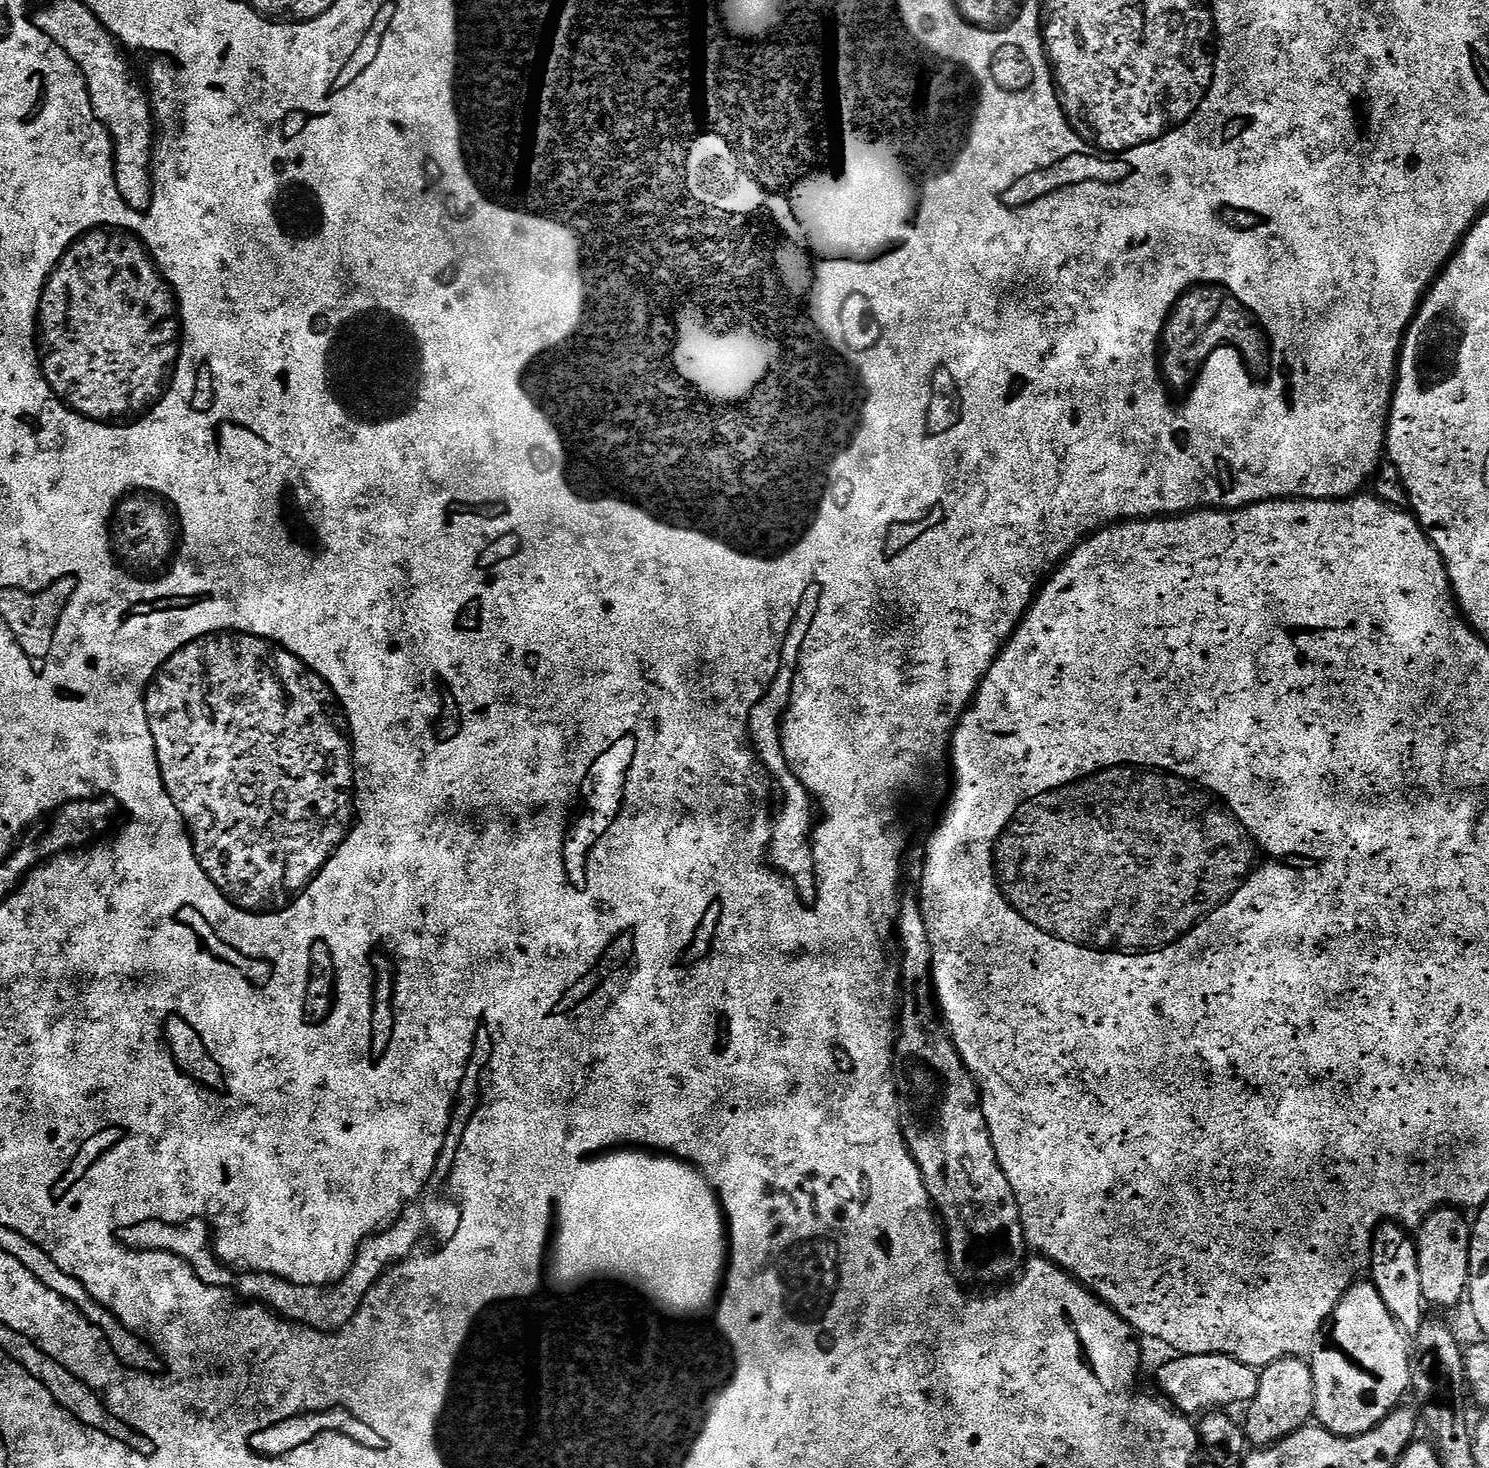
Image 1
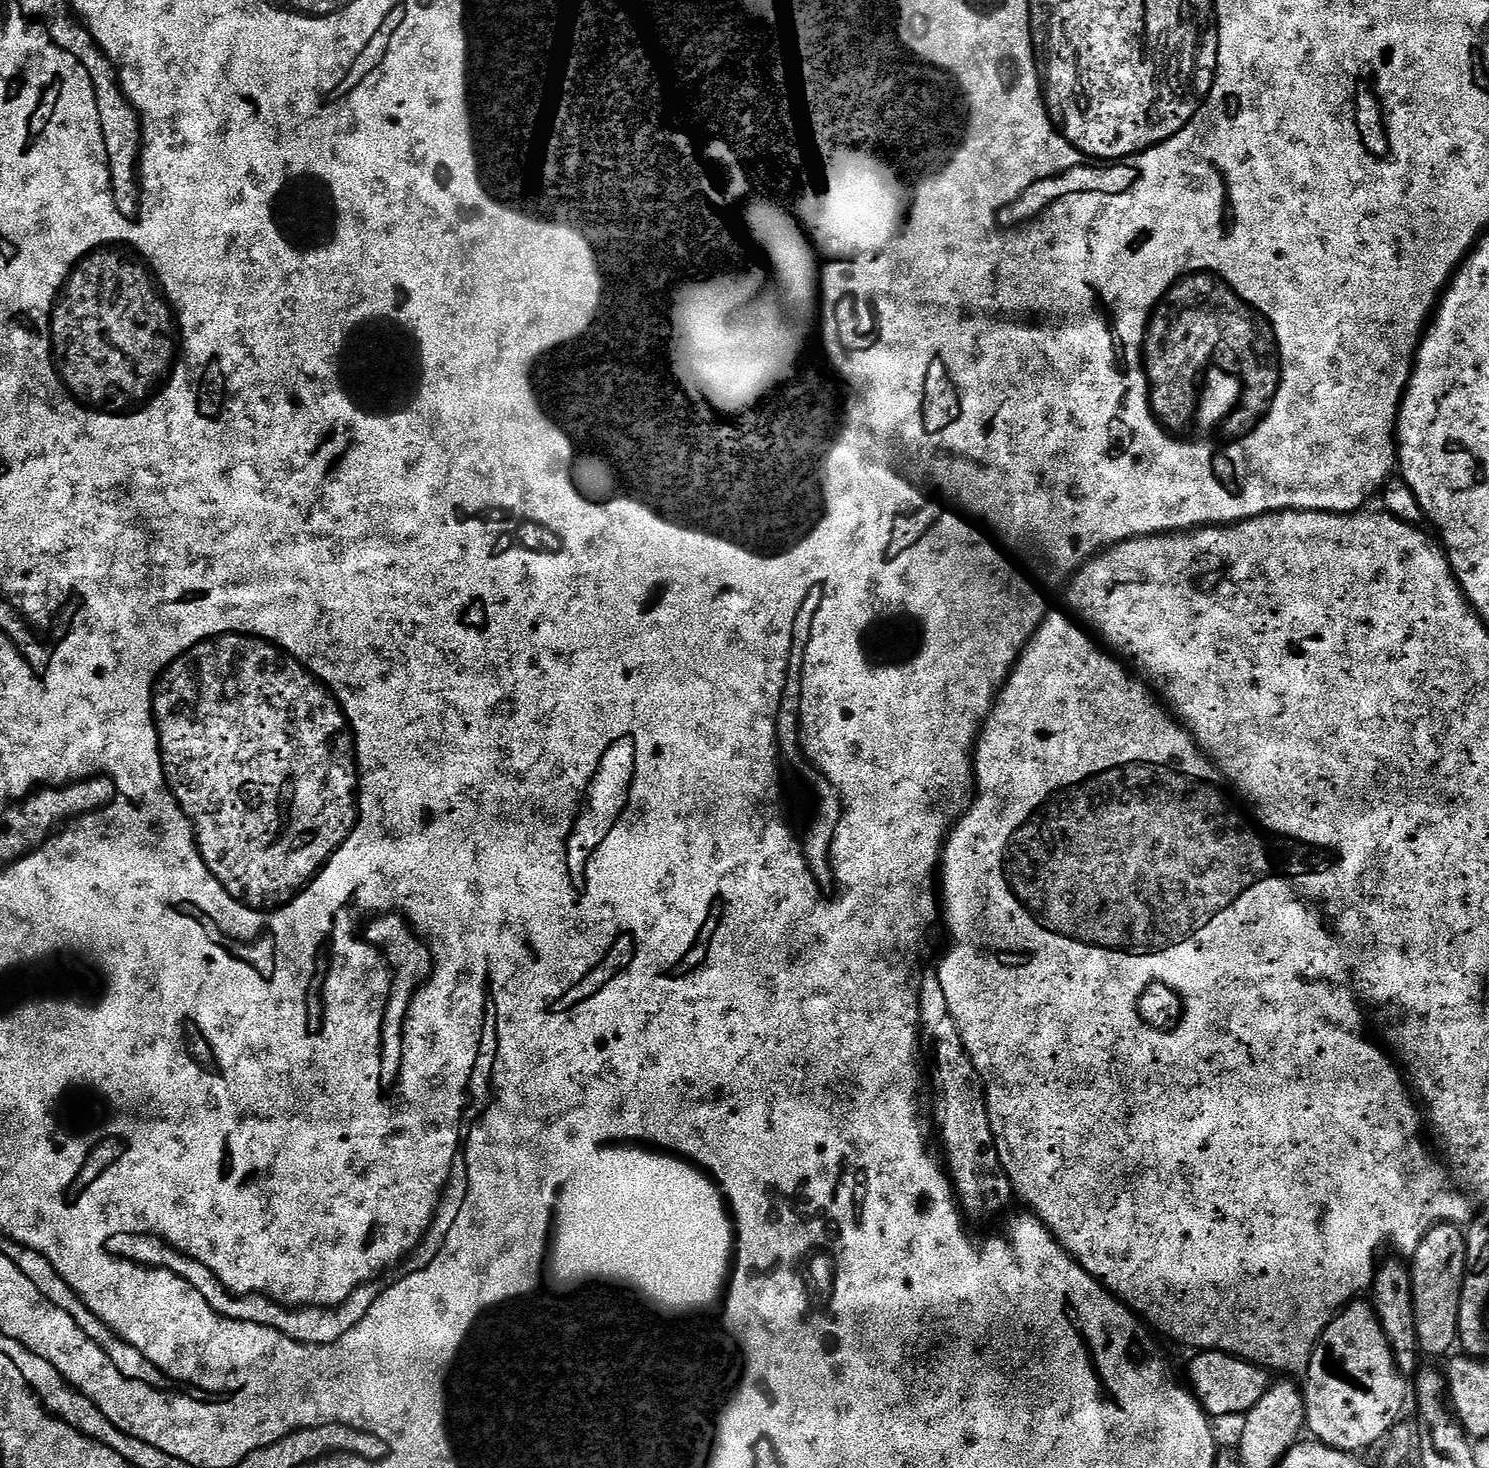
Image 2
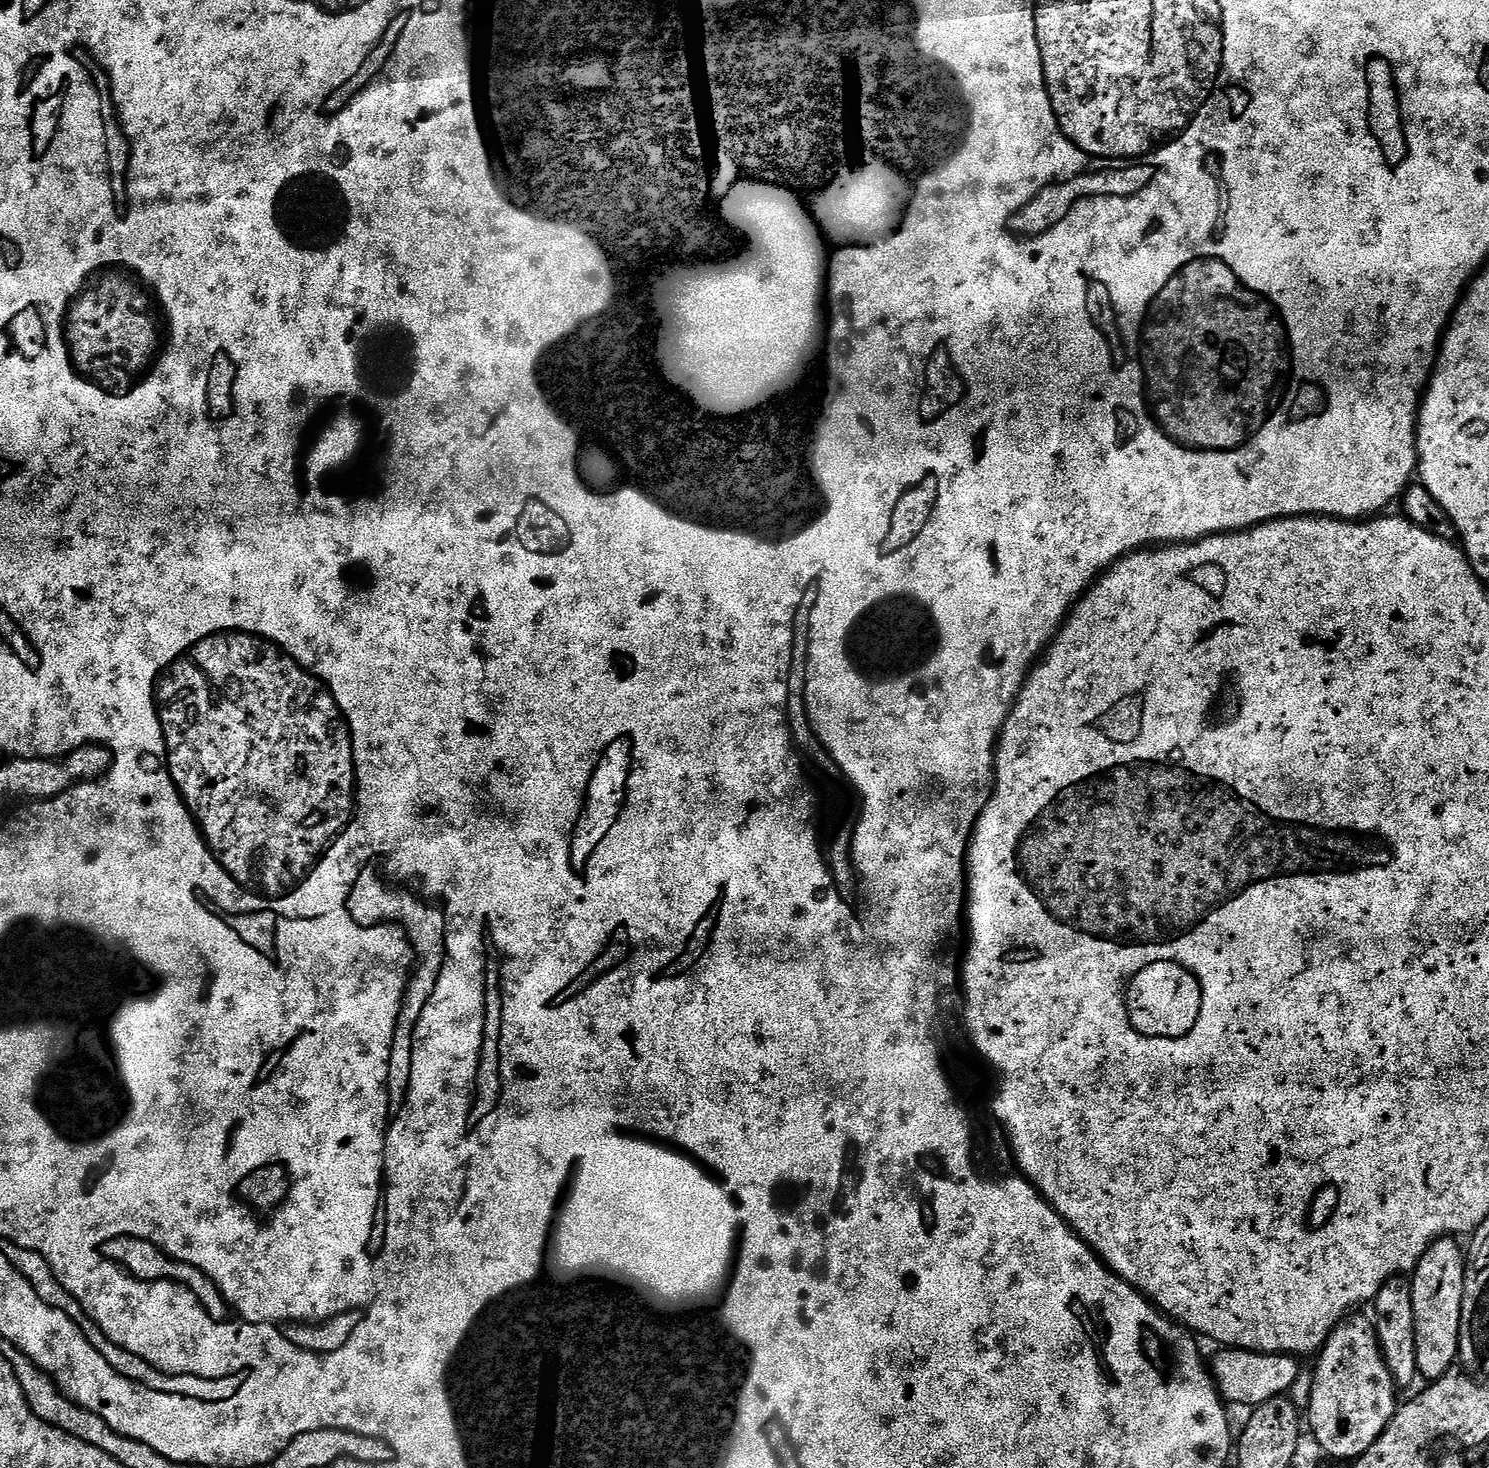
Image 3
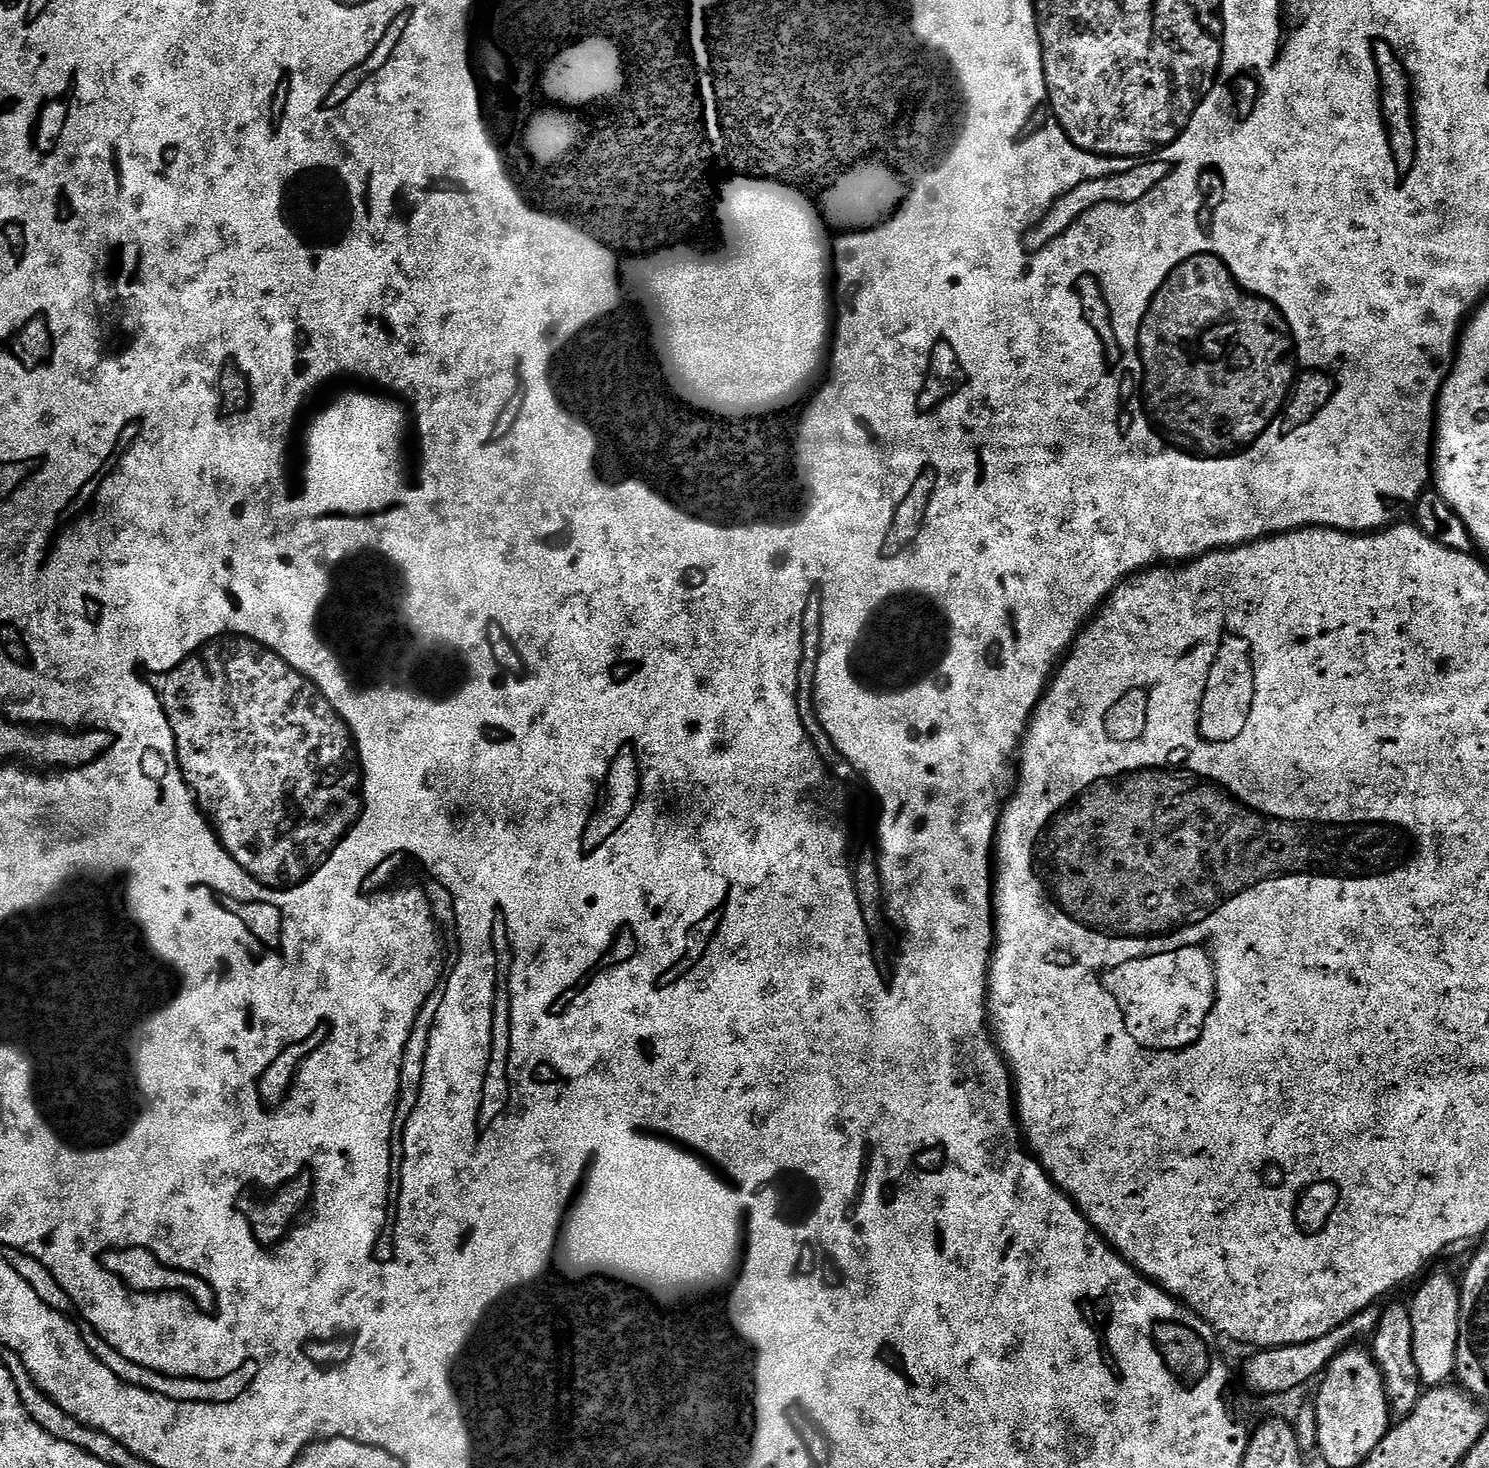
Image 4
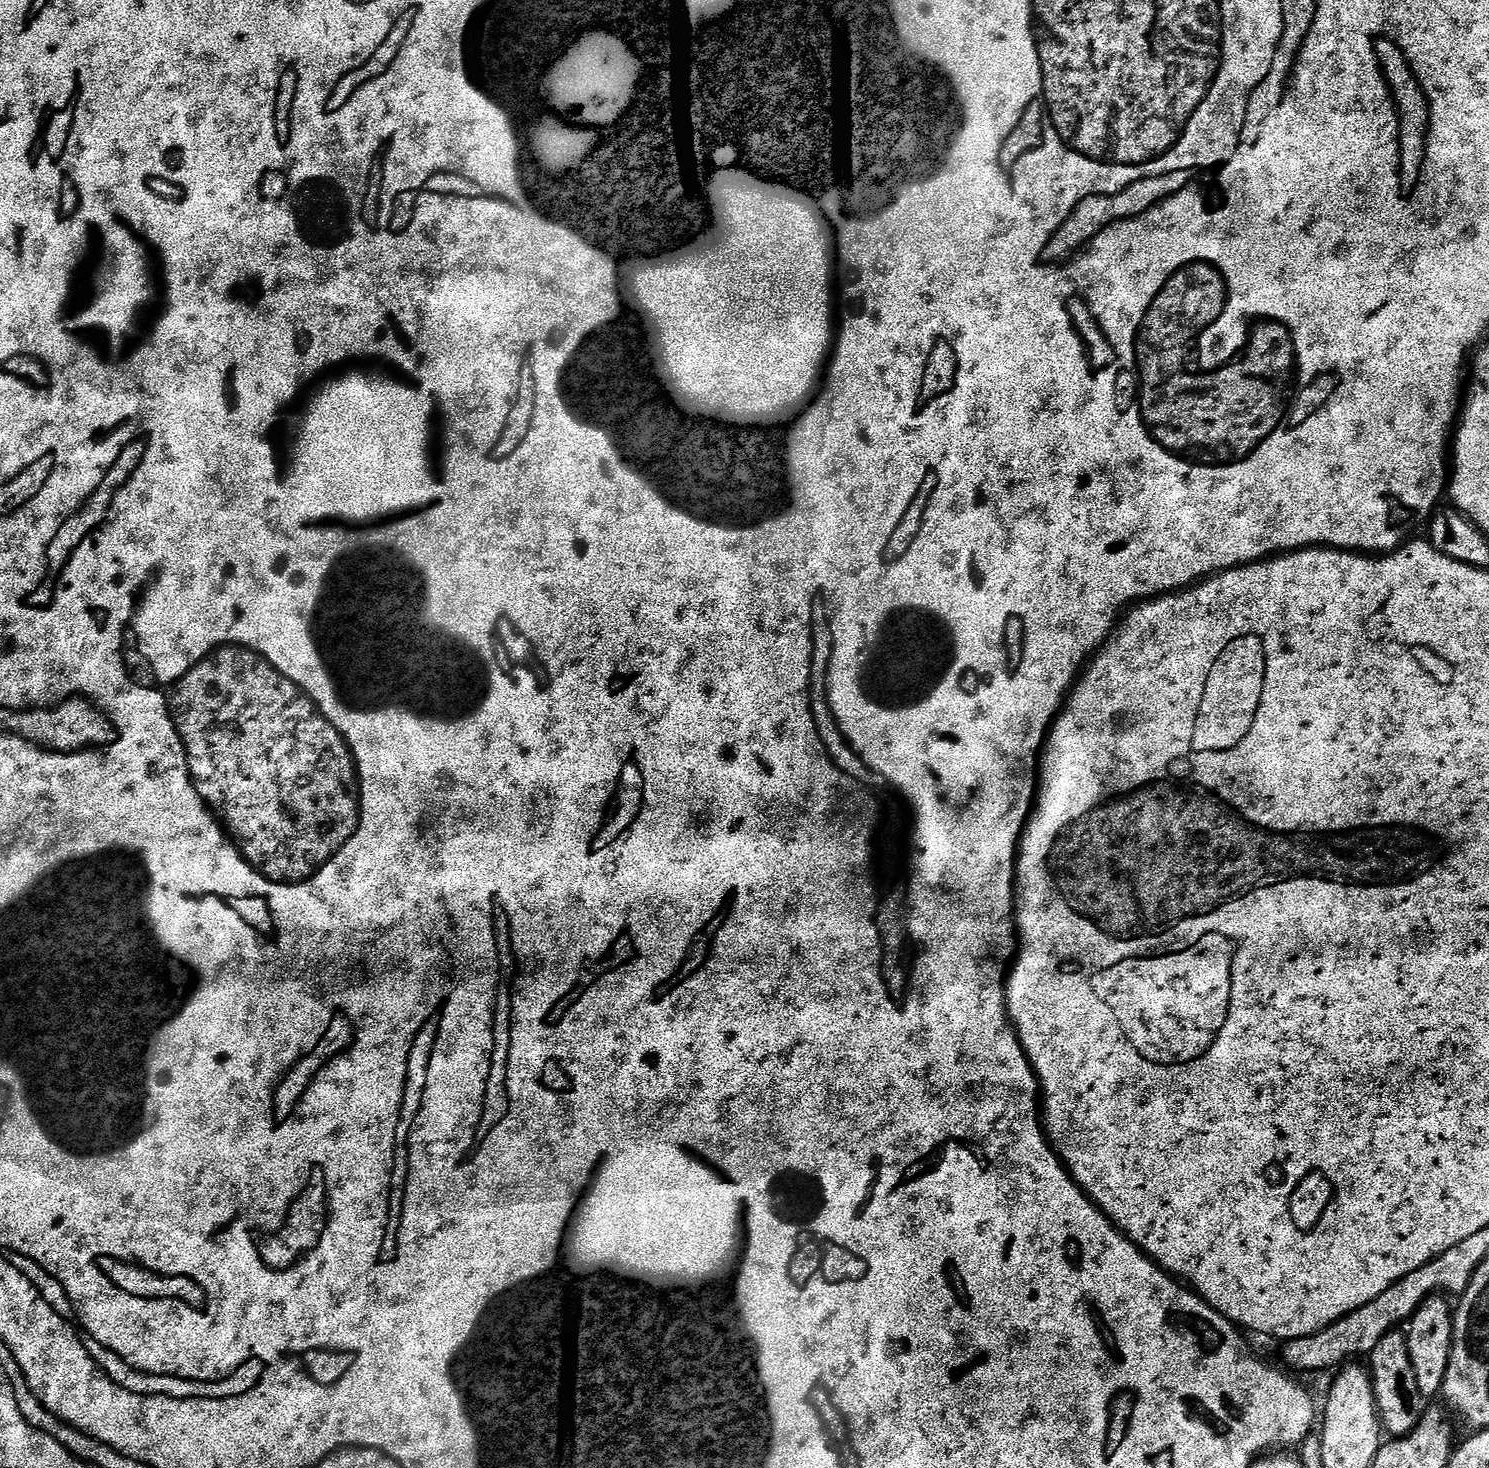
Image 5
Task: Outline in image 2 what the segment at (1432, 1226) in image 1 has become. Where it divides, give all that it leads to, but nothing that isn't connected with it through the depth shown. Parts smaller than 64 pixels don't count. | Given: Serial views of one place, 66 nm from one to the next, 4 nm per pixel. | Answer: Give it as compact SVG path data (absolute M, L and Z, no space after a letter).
M1459 1224L1433 1226L1426 1238L1422 1238L1418 1250L1410 1257L1416 1333L1421 1353L1425 1357L1447 1357L1453 1351L1451 1348L1457 1347L1460 1331L1460 1291L1464 1288L1467 1267L1468 1242L1465 1229Z

